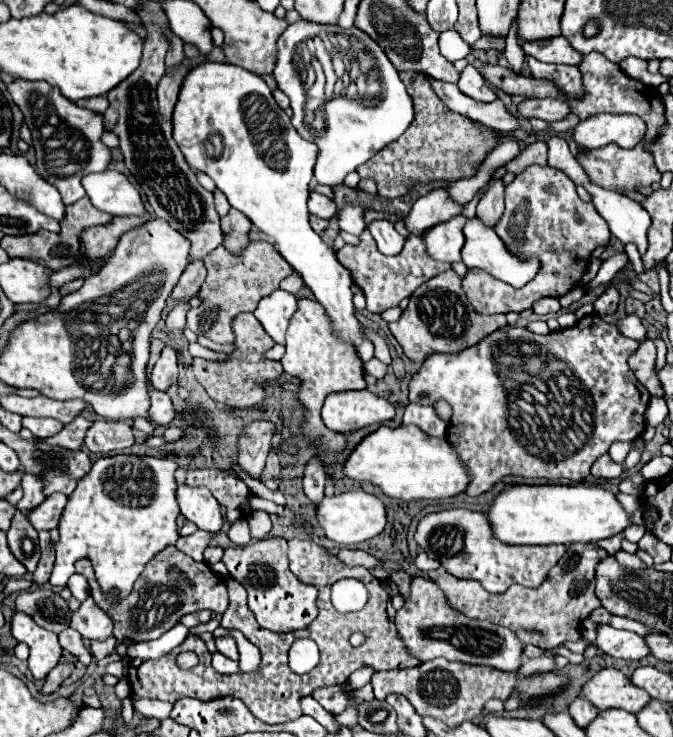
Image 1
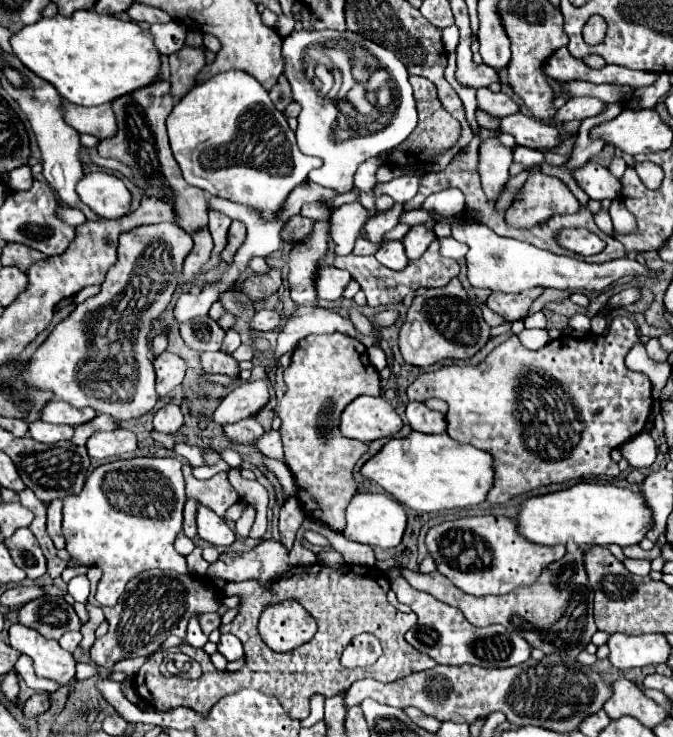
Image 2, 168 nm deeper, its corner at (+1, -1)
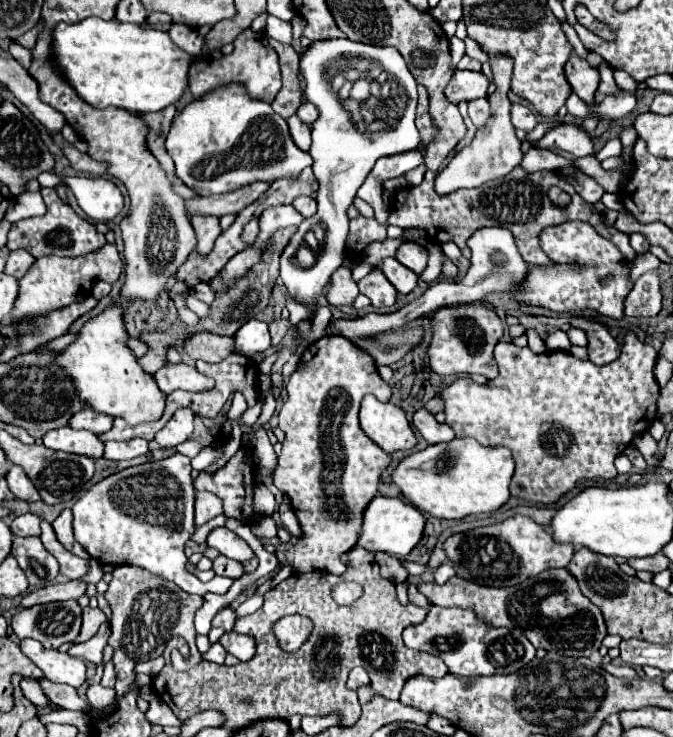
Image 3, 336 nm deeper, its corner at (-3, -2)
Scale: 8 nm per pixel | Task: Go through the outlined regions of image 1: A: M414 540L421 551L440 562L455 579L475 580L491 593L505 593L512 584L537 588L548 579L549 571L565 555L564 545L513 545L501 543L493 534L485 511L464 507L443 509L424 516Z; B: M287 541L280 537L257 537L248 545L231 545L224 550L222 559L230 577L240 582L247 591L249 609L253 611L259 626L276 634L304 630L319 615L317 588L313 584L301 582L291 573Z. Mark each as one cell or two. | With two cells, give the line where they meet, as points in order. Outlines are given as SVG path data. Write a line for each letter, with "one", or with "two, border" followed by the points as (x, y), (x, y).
A: one
B: one

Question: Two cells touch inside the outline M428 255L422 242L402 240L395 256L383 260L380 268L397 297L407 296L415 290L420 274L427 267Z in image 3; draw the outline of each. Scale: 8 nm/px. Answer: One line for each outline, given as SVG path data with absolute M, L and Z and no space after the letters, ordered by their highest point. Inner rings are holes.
M402 240L393 258L395 261L400 262L401 266L406 266L406 269L412 270L413 274L417 274L419 277L427 267L428 255L422 242Z
M393 257L385 258L380 268L384 277L395 289L397 297L411 294L418 285L418 275L413 274L412 270L406 269L406 266L401 266L400 262L395 261Z

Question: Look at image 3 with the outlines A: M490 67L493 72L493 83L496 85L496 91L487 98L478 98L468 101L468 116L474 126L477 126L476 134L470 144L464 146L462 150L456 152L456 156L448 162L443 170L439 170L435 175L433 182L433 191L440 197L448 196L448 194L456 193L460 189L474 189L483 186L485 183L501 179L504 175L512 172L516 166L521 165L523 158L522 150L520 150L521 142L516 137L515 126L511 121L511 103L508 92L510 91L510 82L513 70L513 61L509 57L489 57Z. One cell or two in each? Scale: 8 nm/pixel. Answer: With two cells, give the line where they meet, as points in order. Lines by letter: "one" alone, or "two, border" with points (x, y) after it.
A: two, border (489, 100), (489, 116), (478, 128)

